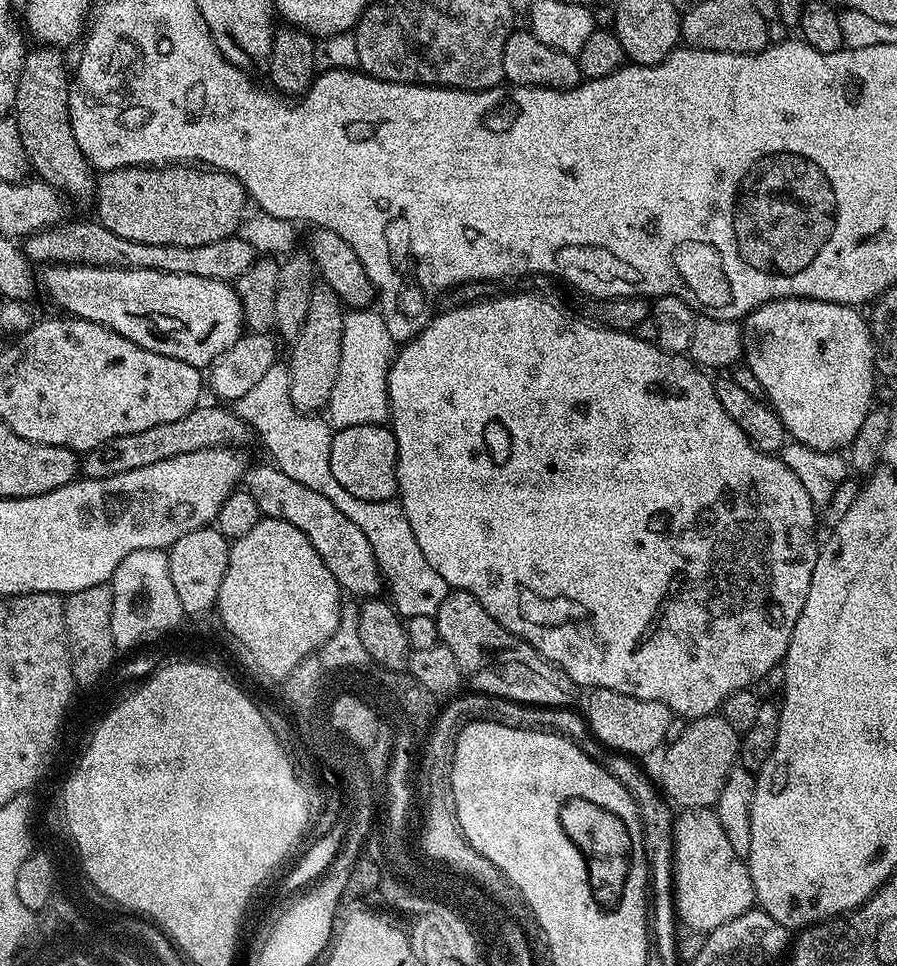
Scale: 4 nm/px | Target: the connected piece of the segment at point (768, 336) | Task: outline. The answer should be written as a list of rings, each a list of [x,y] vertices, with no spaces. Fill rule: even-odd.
[[[786,298],[785,300],[771,300],[762,306],[758,306],[753,312],[748,313],[742,321],[744,330],[744,354],[743,363],[748,363],[754,379],[760,383],[759,391],[766,397],[767,403],[778,414],[778,418],[784,424],[784,431],[797,444],[805,444],[814,450],[823,452],[840,452],[847,449],[848,445],[854,442],[858,429],[862,422],[866,422],[866,414],[874,407],[872,395],[876,392],[876,347],[872,344],[872,329],[859,307],[850,304],[835,304],[834,302],[822,302],[821,300],[799,300],[798,298]]]

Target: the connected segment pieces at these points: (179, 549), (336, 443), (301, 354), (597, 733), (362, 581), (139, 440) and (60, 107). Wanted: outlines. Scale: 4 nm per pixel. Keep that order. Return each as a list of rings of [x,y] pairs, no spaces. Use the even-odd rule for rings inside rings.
[[[209,526],[182,534],[182,538],[178,538],[178,542],[167,549],[170,578],[178,593],[178,602],[189,617],[199,618],[216,608],[216,599],[222,590],[222,578],[226,578],[229,547],[230,541],[216,527]]]
[[[367,424],[366,426],[350,426],[341,428],[333,435],[330,446],[330,470],[334,470],[334,478],[354,498],[362,498],[366,502],[382,502],[391,500],[397,495],[396,467],[398,466],[398,446],[391,427],[384,424]]]
[[[316,286],[310,298],[310,314],[303,323],[302,330],[292,342],[292,352],[288,369],[291,380],[291,401],[297,409],[310,414],[323,409],[333,392],[341,365],[342,326],[345,309],[334,290],[327,286]]]
[[[594,688],[587,693],[586,723],[593,736],[613,752],[622,752],[640,758],[643,752],[652,752],[665,743],[666,726],[670,726],[673,713],[662,702],[618,694],[614,690]]]
[[[265,462],[257,468],[249,467],[242,481],[243,487],[258,502],[261,517],[270,520],[285,520],[290,526],[298,526],[306,538],[310,538],[310,546],[318,550],[318,558],[326,562],[326,570],[334,574],[341,589],[359,598],[376,598],[385,587],[384,577],[380,575],[380,567],[374,558],[374,550],[370,550],[370,542],[366,542],[366,534],[330,502],[330,498],[322,498],[315,490],[302,486],[302,482],[294,482],[294,478],[286,478],[280,469]]]
[[[197,406],[193,412],[186,414],[186,418],[178,418],[178,422],[162,422],[162,426],[150,426],[150,430],[142,430],[138,434],[122,434],[94,446],[83,453],[80,472],[90,480],[114,478],[114,474],[142,470],[142,466],[154,466],[154,462],[166,462],[166,458],[178,458],[178,454],[194,454],[207,448],[244,450],[254,440],[251,426],[235,411],[228,409],[227,412],[224,406],[204,407]]]
[[[36,46],[25,55],[16,87],[14,119],[18,134],[22,134],[22,146],[26,146],[31,171],[65,197],[84,200],[95,193],[98,180],[92,163],[78,146],[78,138],[74,138],[70,68],[64,65],[64,55],[61,49],[47,46]]]

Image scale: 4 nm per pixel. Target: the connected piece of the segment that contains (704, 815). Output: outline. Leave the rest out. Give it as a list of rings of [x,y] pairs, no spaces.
[[[685,808],[672,826],[672,887],[679,923],[687,931],[710,933],[738,914],[753,911],[756,895],[748,865],[730,846],[712,808]]]

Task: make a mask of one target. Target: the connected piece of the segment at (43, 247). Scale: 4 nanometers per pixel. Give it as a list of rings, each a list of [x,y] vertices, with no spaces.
[[[99,222],[76,224],[73,228],[57,226],[35,232],[23,241],[25,256],[36,266],[49,264],[89,264],[99,268],[125,268],[126,270],[158,270],[166,274],[192,274],[198,278],[214,278],[234,282],[246,274],[258,259],[258,253],[239,235],[233,234],[218,242],[206,242],[206,246],[170,246],[134,242],[130,238],[118,238]]]

